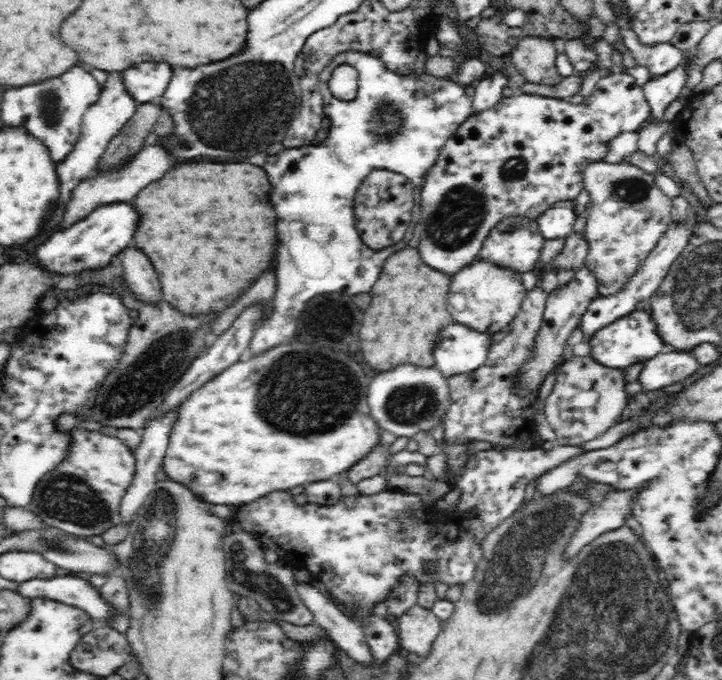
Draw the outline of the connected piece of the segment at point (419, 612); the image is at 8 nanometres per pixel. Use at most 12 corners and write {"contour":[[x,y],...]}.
{"contour":[[416,605],[394,622],[402,653],[430,656],[442,625]]}

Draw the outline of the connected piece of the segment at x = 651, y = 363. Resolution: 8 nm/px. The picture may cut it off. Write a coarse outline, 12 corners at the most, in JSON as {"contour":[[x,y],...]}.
{"contour":[[692,352],[656,354],[640,376],[644,391],[680,382],[702,368]]}

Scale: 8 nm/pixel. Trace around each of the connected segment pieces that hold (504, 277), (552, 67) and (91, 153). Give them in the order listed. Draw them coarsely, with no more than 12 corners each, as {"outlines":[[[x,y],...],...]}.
{"outlines":[[[482,260],[452,276],[454,322],[491,337],[528,292],[521,273]],[[546,37],[523,38],[510,53],[516,72],[533,86],[564,80]],[[122,70],[108,72],[83,116],[79,143],[57,166],[68,202],[137,100]]]}

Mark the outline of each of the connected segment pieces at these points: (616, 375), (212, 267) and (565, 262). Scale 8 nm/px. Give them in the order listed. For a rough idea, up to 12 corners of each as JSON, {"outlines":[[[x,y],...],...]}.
{"outlines":[[[587,356],[562,362],[545,399],[556,444],[572,448],[614,426],[628,370]],[[194,160],[128,204],[164,299],[220,306],[264,268],[259,166]],[[570,234],[548,262],[547,274],[584,267],[587,245],[581,235]]]}

